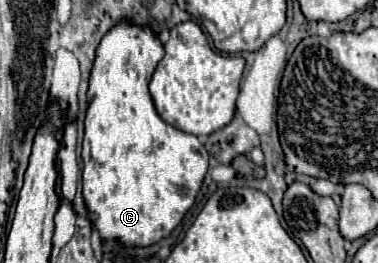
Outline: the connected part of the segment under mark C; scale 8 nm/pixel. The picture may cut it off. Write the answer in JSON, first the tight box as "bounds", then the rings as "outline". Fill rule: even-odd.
{"bounds":[83,22,207,246],"outline":[[[117,22],[99,42],[89,76],[85,138],[83,138],[83,196],[89,210],[97,212],[95,228],[101,238],[119,238],[123,244],[149,246],[169,236],[195,202],[207,172],[207,152],[197,136],[167,124],[155,110],[147,84],[165,50],[149,26]]]}

